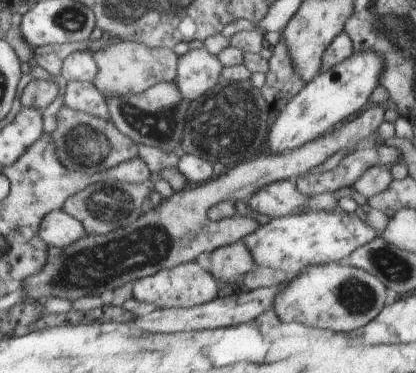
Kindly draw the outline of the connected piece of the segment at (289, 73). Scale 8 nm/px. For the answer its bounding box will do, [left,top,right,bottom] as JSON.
[261,34,307,115]

